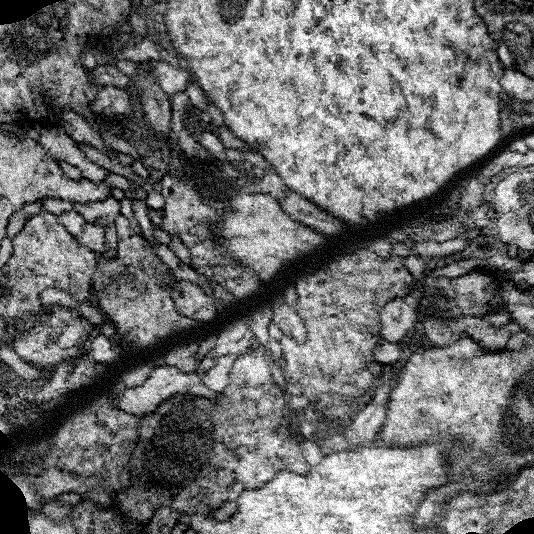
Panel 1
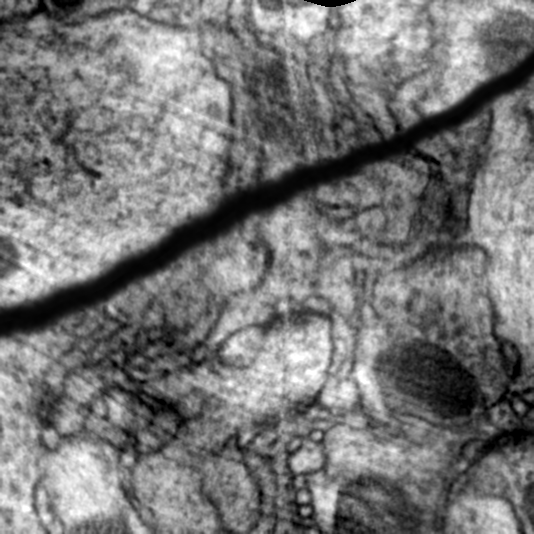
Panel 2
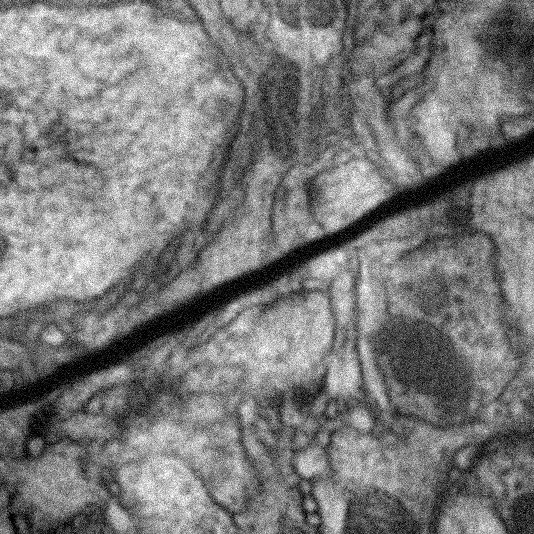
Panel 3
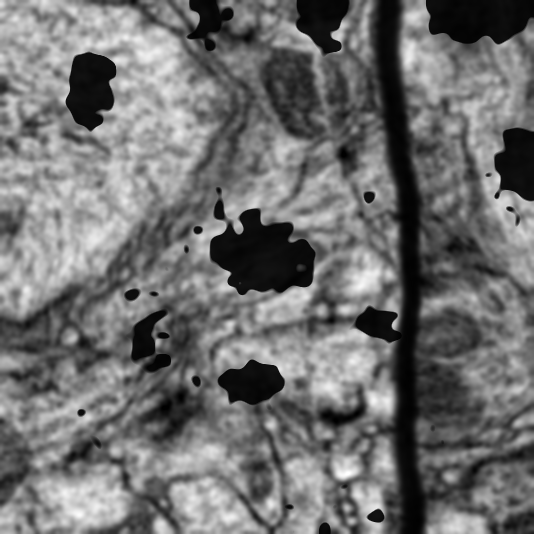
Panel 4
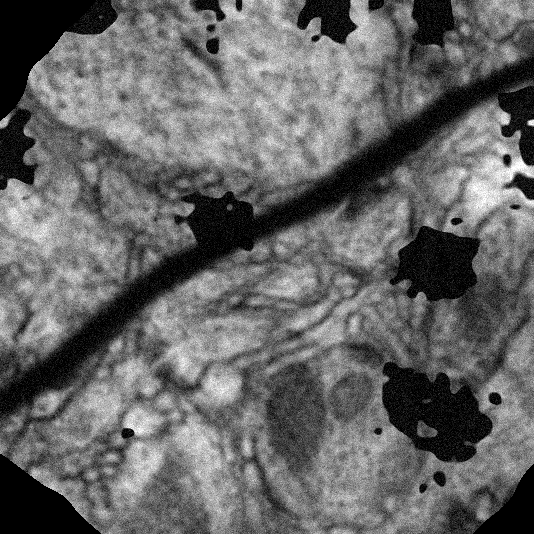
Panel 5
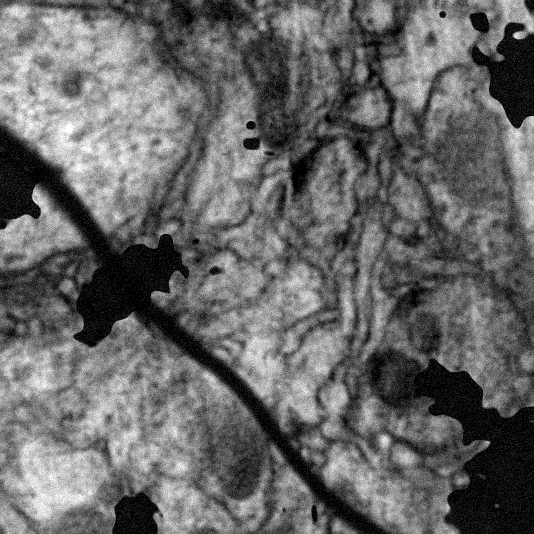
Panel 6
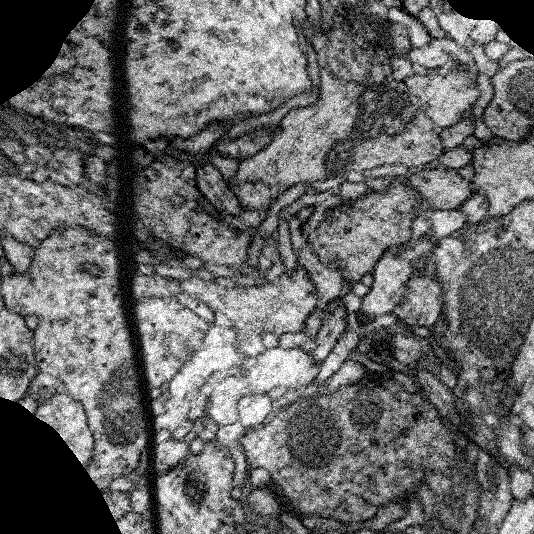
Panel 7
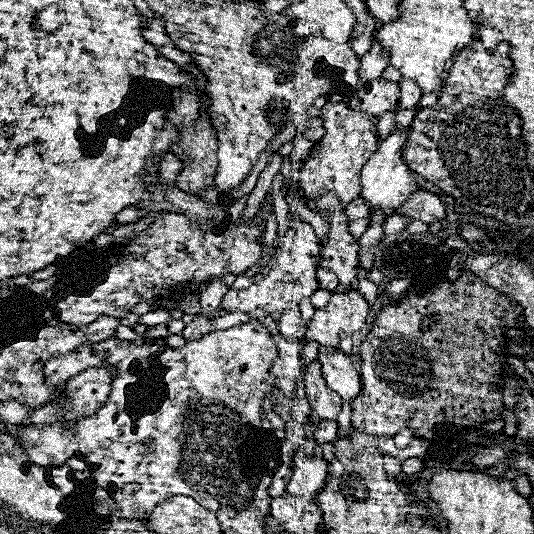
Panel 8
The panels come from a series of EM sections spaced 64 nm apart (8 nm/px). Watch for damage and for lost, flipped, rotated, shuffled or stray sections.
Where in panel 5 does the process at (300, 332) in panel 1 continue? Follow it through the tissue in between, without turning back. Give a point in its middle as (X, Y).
(388, 310)

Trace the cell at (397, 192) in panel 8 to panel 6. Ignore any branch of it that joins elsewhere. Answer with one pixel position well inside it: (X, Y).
(373, 241)

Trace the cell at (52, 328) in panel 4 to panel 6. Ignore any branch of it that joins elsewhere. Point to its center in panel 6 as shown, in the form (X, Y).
(55, 266)

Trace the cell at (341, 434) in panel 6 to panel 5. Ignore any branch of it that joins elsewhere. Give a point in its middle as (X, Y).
(196, 397)

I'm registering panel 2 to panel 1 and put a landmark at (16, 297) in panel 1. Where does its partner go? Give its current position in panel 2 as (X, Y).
(201, 526)

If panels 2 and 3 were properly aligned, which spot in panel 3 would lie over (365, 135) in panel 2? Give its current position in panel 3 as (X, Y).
(359, 140)

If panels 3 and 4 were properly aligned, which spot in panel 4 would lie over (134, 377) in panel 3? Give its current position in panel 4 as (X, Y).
(161, 401)

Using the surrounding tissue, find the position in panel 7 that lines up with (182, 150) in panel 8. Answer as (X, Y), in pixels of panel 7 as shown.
(242, 120)

